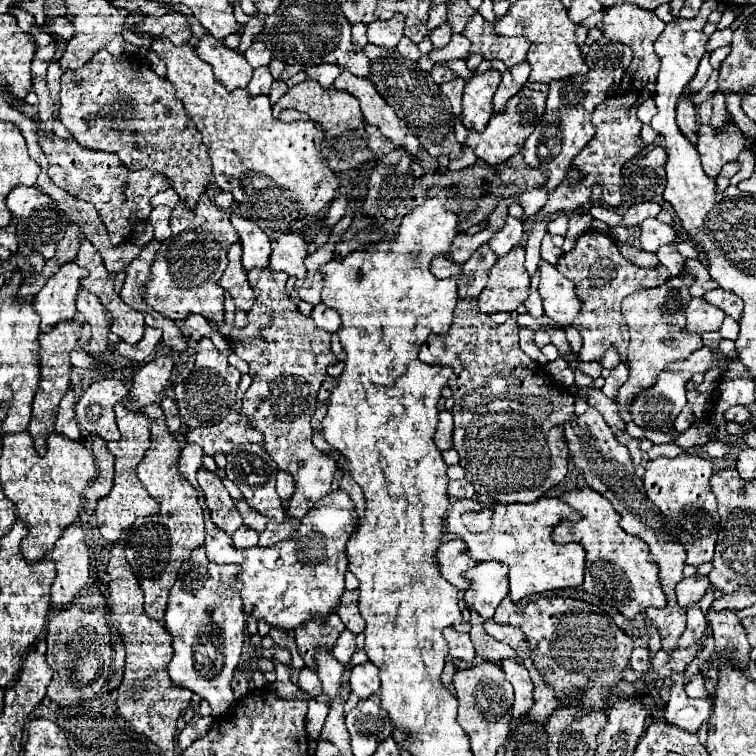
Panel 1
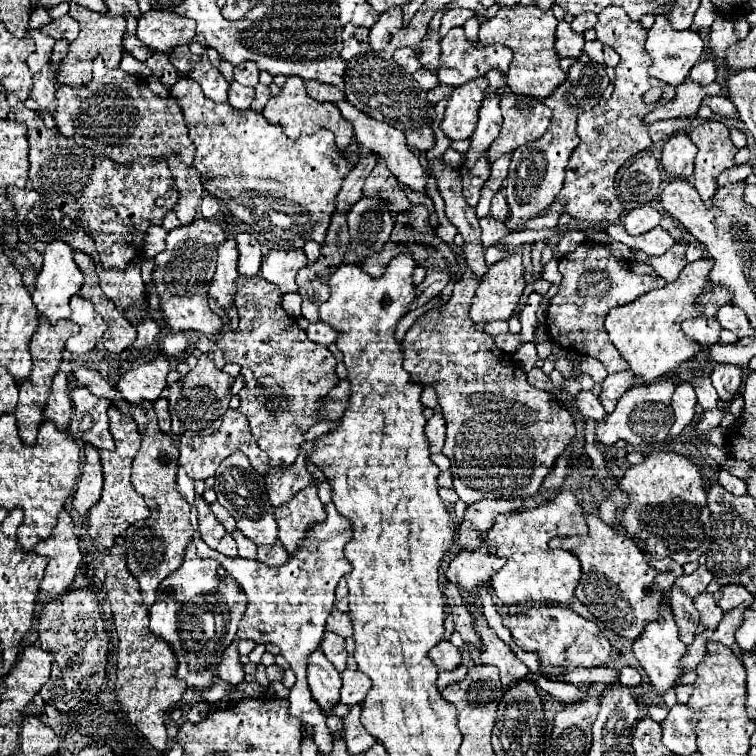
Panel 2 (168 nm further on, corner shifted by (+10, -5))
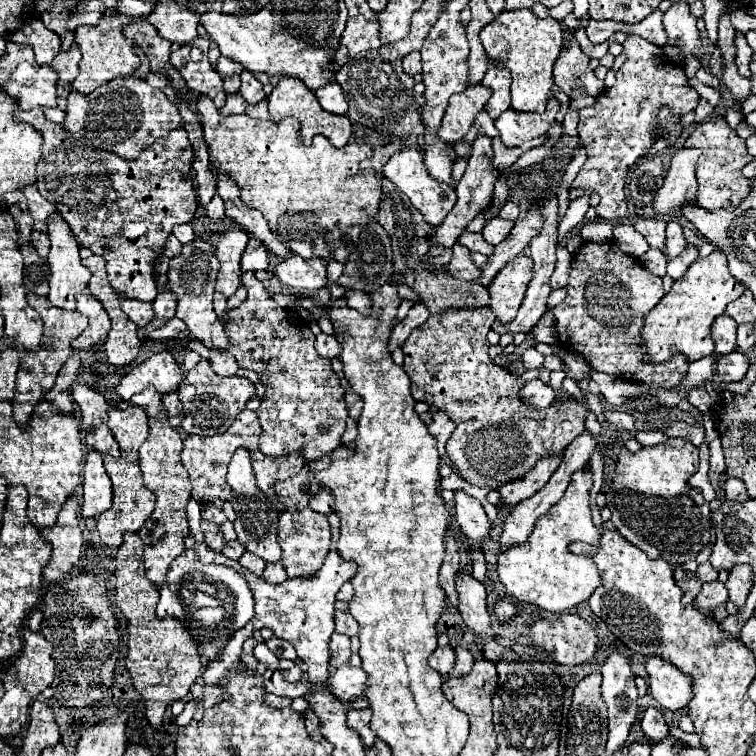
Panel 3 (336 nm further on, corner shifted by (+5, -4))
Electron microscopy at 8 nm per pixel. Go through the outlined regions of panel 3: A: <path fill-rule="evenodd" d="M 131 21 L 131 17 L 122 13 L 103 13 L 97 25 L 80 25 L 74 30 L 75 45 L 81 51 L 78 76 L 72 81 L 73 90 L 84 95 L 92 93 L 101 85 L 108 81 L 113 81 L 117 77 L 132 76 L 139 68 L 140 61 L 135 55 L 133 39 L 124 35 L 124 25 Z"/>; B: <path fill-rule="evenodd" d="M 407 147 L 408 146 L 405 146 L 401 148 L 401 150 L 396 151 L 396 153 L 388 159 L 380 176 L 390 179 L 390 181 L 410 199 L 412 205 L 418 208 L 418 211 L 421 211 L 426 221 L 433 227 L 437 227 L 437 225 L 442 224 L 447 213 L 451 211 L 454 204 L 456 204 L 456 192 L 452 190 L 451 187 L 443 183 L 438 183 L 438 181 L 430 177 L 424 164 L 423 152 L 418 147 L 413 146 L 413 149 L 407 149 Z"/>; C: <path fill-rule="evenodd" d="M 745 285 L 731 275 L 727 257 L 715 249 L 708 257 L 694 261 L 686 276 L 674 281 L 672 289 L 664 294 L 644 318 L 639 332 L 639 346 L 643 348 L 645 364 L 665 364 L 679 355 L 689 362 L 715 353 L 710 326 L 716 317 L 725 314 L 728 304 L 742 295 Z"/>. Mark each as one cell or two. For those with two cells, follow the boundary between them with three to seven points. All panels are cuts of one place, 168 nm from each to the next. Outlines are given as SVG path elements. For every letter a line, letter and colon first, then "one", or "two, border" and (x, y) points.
A: one
B: one
C: one

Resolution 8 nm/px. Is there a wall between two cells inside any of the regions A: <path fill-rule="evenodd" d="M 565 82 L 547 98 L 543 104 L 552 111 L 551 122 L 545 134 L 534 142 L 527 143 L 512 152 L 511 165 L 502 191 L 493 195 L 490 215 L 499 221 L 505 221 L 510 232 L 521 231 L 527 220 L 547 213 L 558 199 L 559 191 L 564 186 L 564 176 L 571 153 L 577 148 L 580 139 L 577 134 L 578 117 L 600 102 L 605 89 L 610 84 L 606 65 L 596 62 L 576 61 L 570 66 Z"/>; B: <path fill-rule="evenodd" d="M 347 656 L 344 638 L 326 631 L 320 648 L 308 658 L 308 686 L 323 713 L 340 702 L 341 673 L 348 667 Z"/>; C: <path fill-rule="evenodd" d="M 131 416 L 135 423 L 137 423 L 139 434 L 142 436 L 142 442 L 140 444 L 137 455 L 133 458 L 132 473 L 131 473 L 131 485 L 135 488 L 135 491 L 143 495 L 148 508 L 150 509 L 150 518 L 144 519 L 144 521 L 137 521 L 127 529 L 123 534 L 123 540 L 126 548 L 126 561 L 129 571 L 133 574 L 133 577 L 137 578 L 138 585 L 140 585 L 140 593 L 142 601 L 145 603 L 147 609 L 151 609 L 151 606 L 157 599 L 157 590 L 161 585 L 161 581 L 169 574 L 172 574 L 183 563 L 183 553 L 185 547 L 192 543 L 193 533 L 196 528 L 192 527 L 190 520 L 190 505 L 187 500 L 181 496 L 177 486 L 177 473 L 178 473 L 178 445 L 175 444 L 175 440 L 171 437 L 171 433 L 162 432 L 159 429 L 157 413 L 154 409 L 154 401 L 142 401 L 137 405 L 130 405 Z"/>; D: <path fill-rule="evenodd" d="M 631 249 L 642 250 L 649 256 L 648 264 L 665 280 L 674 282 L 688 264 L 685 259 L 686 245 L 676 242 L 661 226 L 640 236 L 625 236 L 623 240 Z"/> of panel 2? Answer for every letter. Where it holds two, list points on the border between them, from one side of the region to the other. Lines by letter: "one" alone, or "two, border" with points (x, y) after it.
A: two, border (501, 191), (509, 208), (505, 221)
B: two, border (320, 647), (324, 657), (340, 673)
C: one
D: two, border (676, 242), (664, 253), (650, 258)

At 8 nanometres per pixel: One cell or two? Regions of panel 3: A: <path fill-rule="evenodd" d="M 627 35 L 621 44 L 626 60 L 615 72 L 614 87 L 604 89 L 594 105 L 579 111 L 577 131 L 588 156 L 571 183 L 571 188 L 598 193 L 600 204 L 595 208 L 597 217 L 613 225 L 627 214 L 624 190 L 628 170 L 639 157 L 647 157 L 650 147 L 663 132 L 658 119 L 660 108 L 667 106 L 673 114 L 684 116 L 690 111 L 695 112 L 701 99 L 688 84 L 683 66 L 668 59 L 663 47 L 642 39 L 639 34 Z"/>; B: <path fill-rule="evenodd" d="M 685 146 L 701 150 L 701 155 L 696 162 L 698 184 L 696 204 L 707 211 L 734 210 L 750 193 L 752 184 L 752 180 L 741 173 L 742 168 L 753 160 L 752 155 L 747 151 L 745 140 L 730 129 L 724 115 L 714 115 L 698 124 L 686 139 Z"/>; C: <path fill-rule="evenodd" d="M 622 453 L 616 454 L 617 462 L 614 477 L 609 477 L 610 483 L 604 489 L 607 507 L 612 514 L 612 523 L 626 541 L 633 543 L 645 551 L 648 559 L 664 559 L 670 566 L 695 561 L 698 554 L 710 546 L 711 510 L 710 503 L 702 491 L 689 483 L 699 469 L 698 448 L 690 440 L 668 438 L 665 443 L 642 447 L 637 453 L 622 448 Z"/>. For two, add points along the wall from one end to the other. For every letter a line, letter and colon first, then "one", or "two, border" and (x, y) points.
A: one
B: one
C: one

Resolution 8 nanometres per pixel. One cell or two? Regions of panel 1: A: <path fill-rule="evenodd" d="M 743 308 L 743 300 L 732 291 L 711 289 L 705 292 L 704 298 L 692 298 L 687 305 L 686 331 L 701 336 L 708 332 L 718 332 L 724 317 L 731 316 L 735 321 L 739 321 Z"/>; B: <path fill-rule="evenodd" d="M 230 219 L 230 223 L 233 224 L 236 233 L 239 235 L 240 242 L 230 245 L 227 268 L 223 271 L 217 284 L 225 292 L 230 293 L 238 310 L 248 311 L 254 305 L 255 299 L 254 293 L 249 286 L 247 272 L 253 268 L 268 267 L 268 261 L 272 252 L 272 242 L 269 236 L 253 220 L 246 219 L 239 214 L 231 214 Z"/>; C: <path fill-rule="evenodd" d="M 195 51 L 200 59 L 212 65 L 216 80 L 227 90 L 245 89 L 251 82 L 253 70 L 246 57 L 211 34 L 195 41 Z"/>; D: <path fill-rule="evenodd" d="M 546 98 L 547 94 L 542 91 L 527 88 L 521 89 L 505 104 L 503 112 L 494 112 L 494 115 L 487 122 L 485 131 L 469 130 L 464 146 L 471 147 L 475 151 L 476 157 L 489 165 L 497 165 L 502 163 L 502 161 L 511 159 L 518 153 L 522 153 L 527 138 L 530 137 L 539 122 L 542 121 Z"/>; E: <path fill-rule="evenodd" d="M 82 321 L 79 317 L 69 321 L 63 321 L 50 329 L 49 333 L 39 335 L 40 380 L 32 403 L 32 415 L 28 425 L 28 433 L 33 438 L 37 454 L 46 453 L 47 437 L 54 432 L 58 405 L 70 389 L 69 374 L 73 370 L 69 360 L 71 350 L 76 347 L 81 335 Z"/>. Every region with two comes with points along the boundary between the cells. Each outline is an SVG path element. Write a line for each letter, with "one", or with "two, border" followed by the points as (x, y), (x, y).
A: two, border (704, 298), (718, 306), (726, 315)
B: two, border (240, 242), (240, 262), (246, 272)
C: one
D: one
E: one

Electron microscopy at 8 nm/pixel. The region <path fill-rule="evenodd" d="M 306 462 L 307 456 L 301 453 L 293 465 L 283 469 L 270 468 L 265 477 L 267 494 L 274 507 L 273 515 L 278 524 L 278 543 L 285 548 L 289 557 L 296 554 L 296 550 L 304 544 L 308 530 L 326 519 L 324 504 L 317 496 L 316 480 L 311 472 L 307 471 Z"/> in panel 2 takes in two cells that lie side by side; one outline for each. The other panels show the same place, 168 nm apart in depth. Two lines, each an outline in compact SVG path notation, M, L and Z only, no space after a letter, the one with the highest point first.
M301 453L294 464L287 468L270 468L265 484L273 507L288 504L300 490L316 483L311 472L307 471L306 462L307 456Z
M316 483L300 490L288 504L274 507L273 515L278 524L278 543L289 557L293 556L304 544L308 530L326 519L324 504L317 496Z

